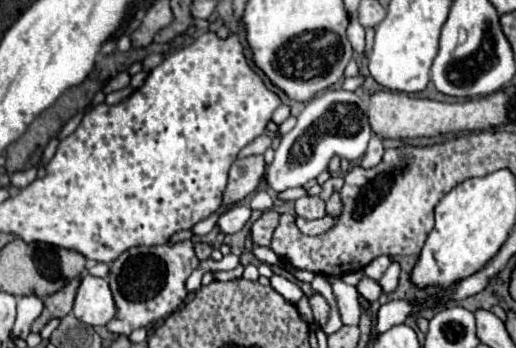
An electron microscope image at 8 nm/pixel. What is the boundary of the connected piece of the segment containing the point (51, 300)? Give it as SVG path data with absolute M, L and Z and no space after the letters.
M80 278L70 280L70 284L66 284L62 290L58 290L56 294L52 294L52 296L46 298L44 312L34 322L32 332L40 332L52 318L64 318L66 314L72 312L72 304L74 304L74 296L76 296L78 284L80 284Z

